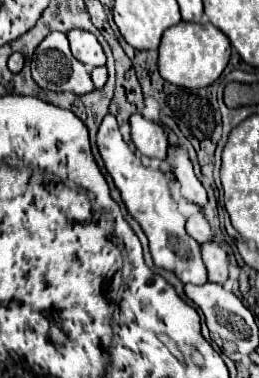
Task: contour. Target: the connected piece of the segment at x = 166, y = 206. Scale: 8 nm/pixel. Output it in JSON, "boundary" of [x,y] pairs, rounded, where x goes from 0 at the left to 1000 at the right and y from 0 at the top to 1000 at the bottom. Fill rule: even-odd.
{"boundary":[[[413,302],[413,312],[398,312],[398,328],[375,349],[375,386],[382,386],[382,407],[405,429],[413,455],[429,460],[444,492],[467,503],[467,524],[475,524],[490,556],[544,593],[568,635],[575,635],[575,661],[591,672],[598,698],[614,709],[676,720],[707,751],[761,751],[761,757],[792,751],[799,714],[792,714],[792,698],[776,683],[776,656],[714,614],[722,577],[691,561],[683,534],[660,519],[653,471],[622,450],[591,450],[575,439],[552,439],[544,418],[475,370],[475,360],[459,349],[452,312],[436,302]]]}

